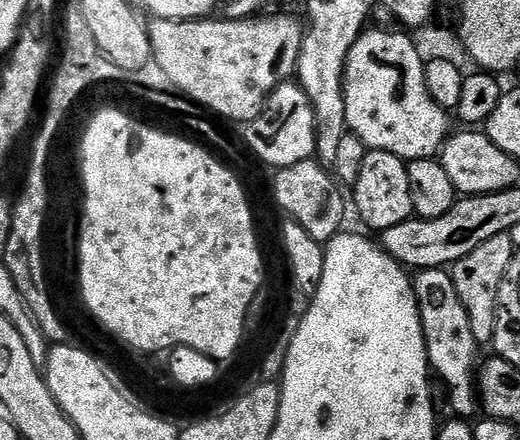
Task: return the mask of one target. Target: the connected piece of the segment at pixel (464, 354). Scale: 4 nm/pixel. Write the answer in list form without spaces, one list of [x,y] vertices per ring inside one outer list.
[[[442,268],[417,271],[412,282],[412,288],[416,291],[416,301],[422,318],[429,369],[434,373],[435,379],[437,376],[448,387],[448,404],[456,411],[453,413],[460,418],[472,418],[475,412],[481,411],[477,372],[482,346],[474,338],[474,330],[470,330],[470,317],[466,314],[466,306],[462,306],[462,298],[458,298],[458,290],[454,290],[451,271]]]

